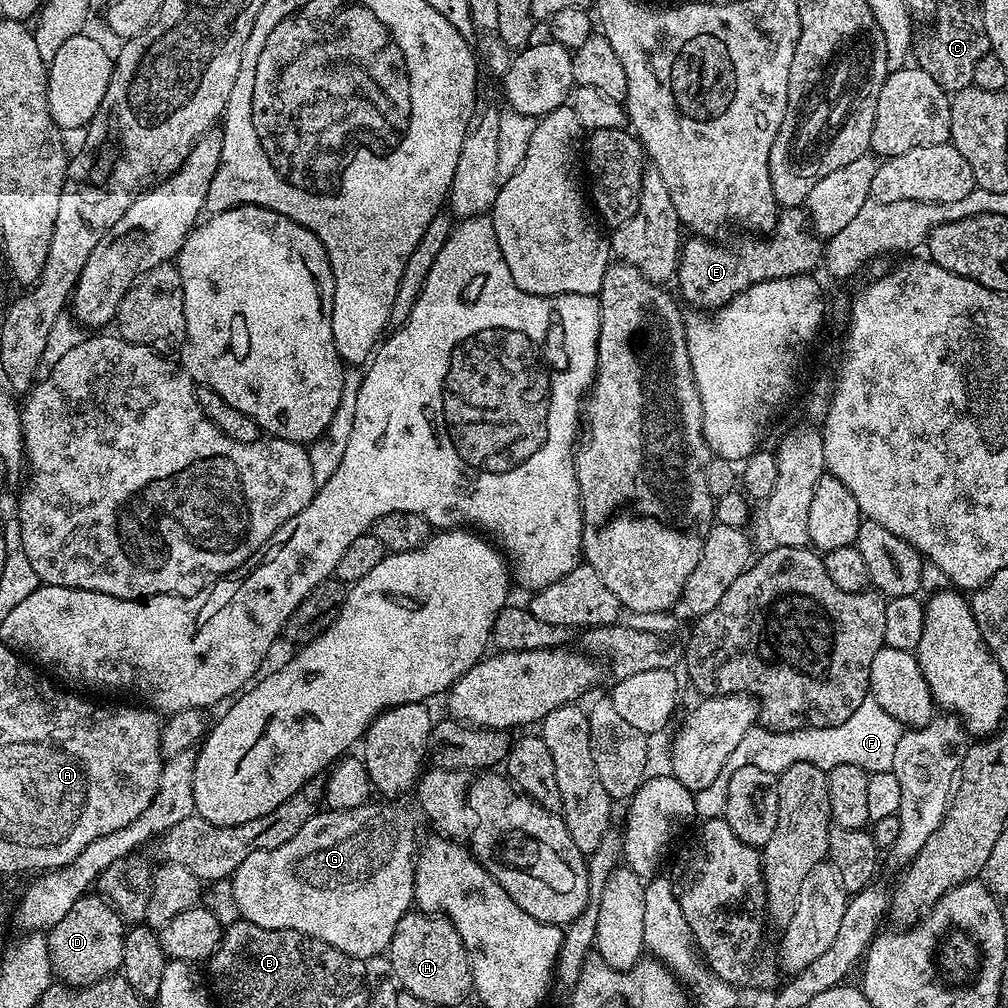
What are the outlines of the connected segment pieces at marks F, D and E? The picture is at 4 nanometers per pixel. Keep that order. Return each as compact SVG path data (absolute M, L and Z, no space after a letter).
M871 698L864 700L846 722L829 728L803 728L789 732L775 732L772 728L753 726L734 746L734 754L726 758L726 766L722 766L722 774L706 786L706 790L698 790L696 799L696 815L700 818L720 818L726 810L726 794L730 790L730 778L734 770L742 770L742 766L758 766L758 770L766 770L779 777L794 762L810 762L825 770L834 766L858 766L863 772L890 772L894 766L894 749L898 747L902 735L902 725L878 702Z
M85 894L70 906L66 918L47 933L49 960L57 981L69 988L85 988L99 980L119 973L124 953L124 919L99 894Z
M786 208L779 213L776 229L761 238L756 234L740 234L728 245L715 244L712 238L688 238L680 250L675 283L680 283L683 303L696 310L715 310L728 304L739 294L760 282L806 276L821 267L826 248L821 237L810 227L810 221L800 208Z

